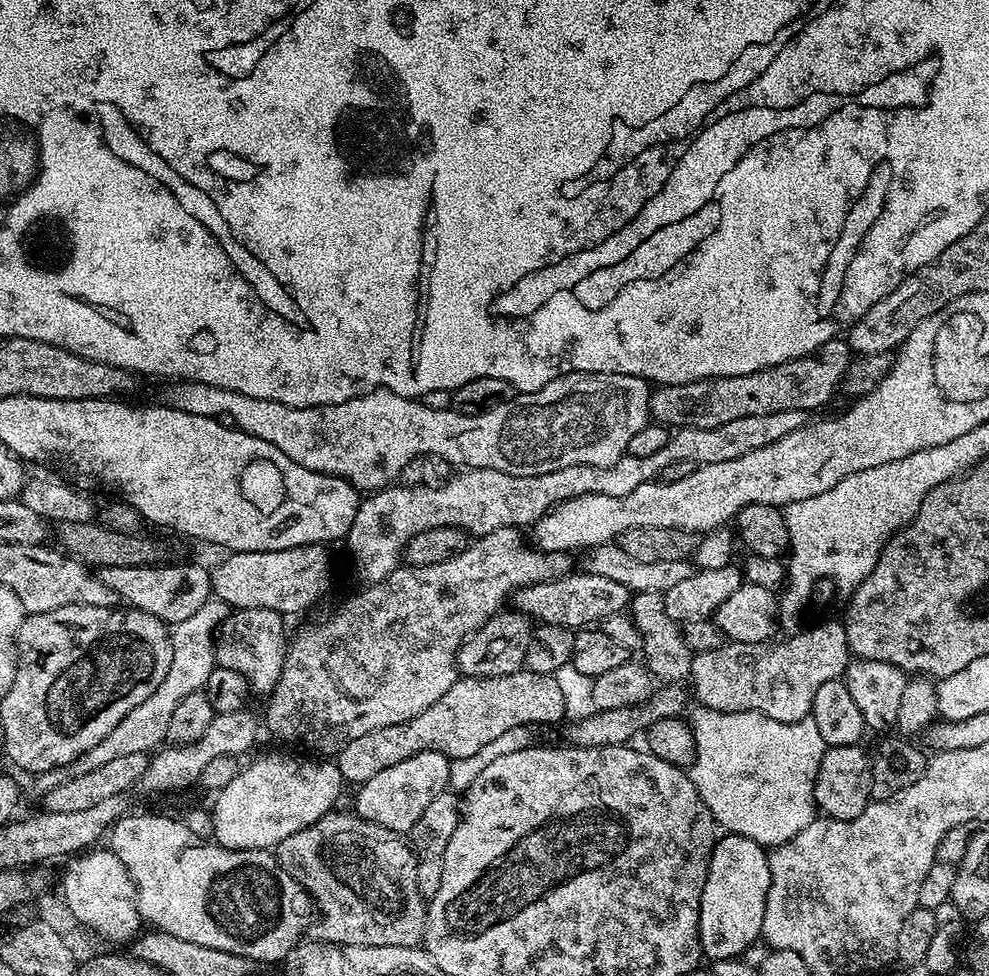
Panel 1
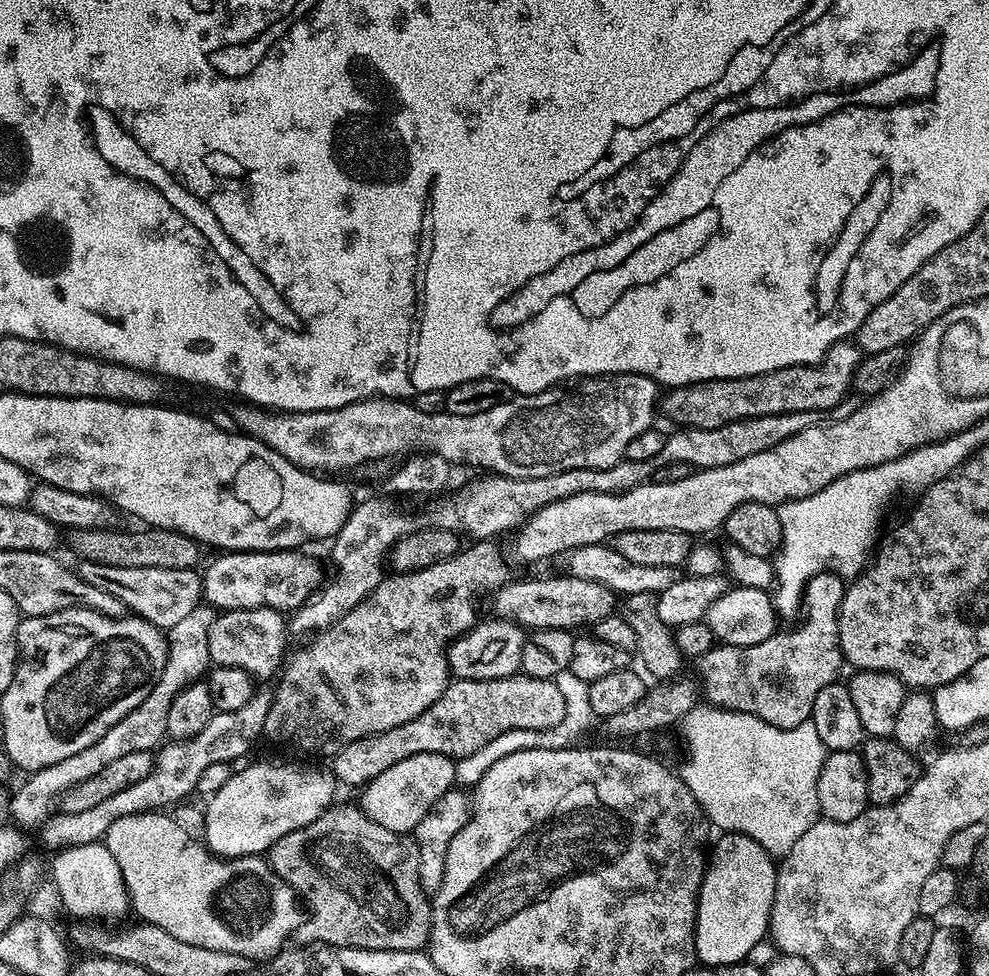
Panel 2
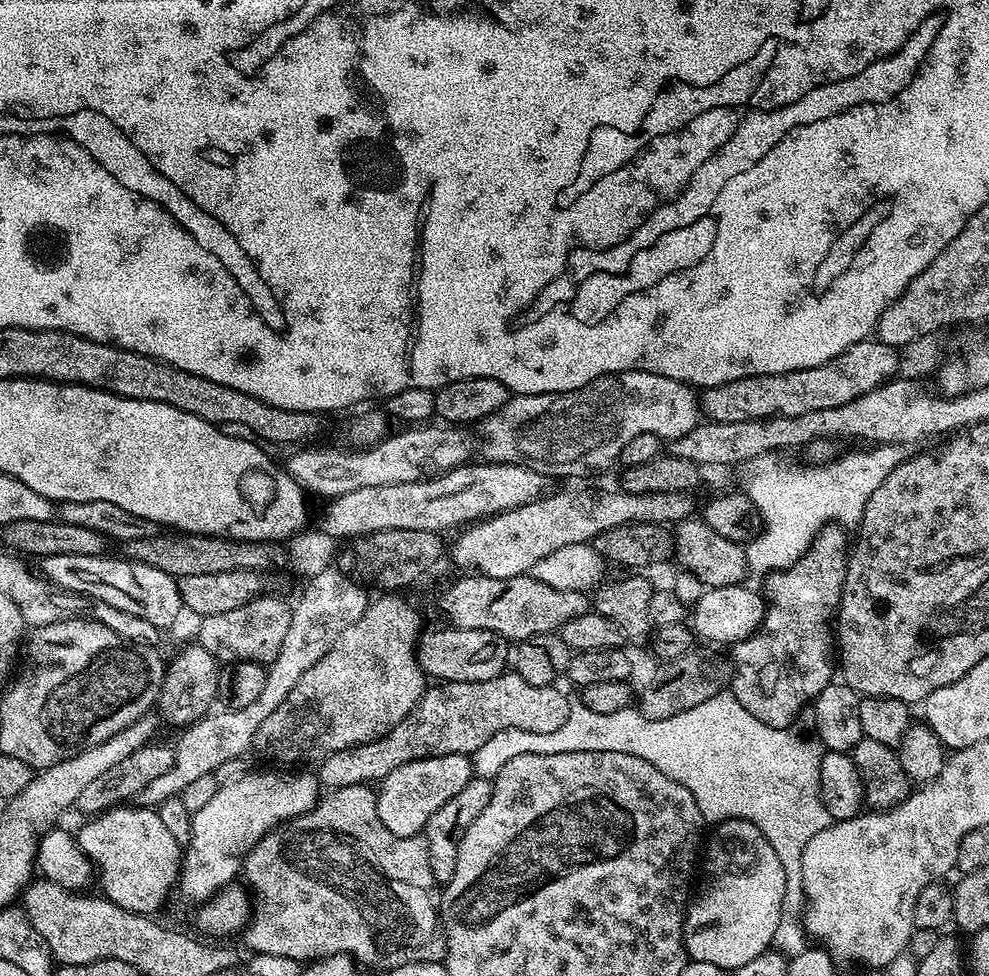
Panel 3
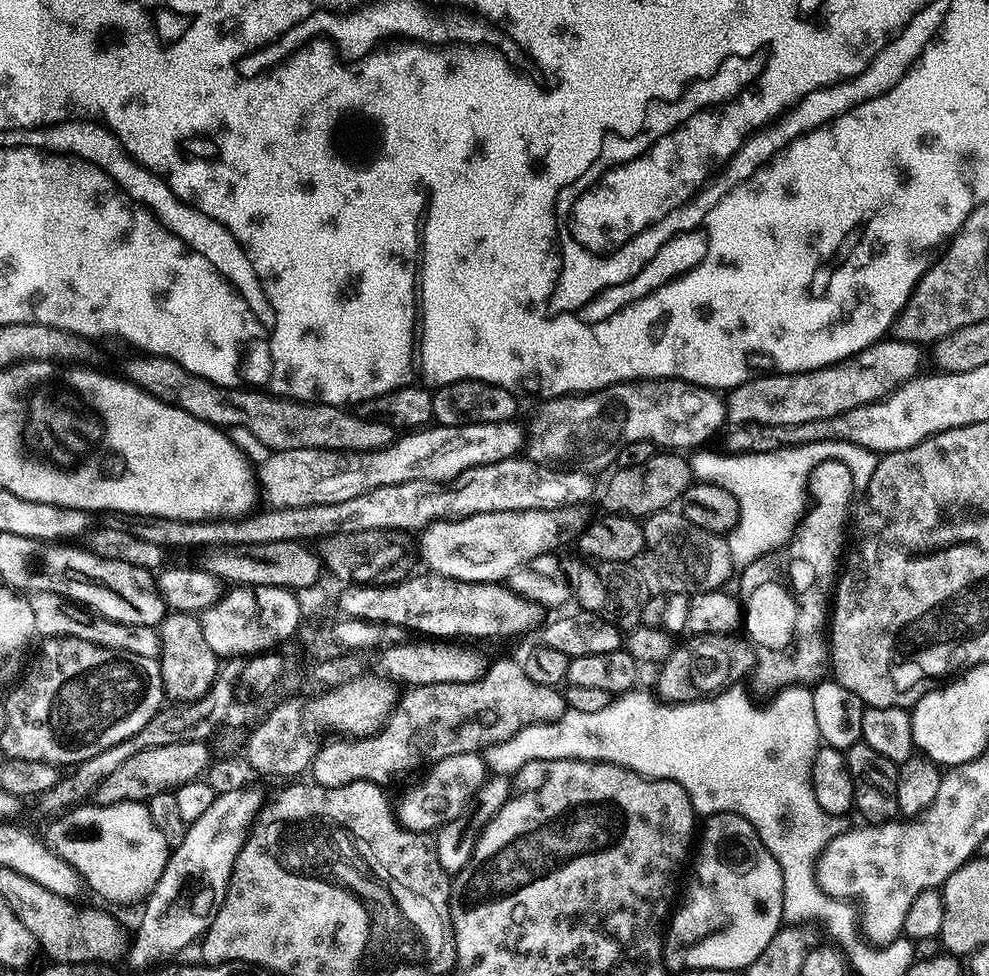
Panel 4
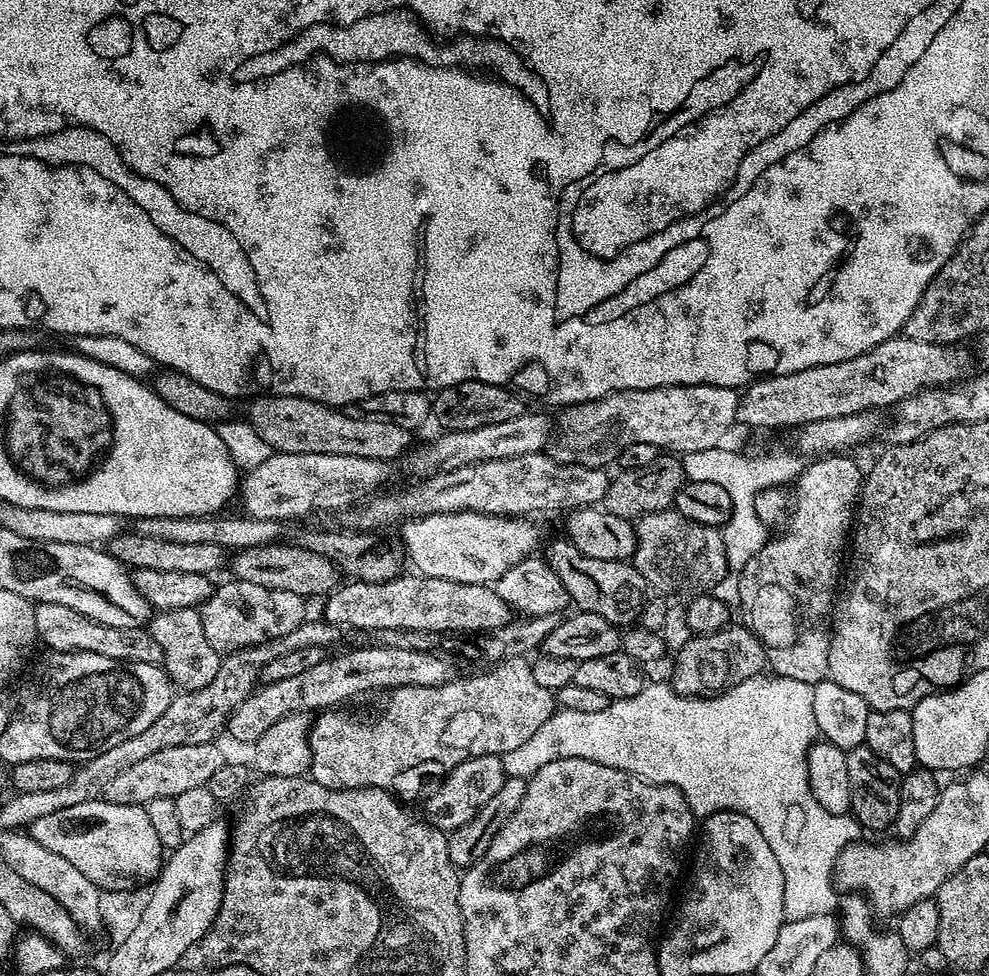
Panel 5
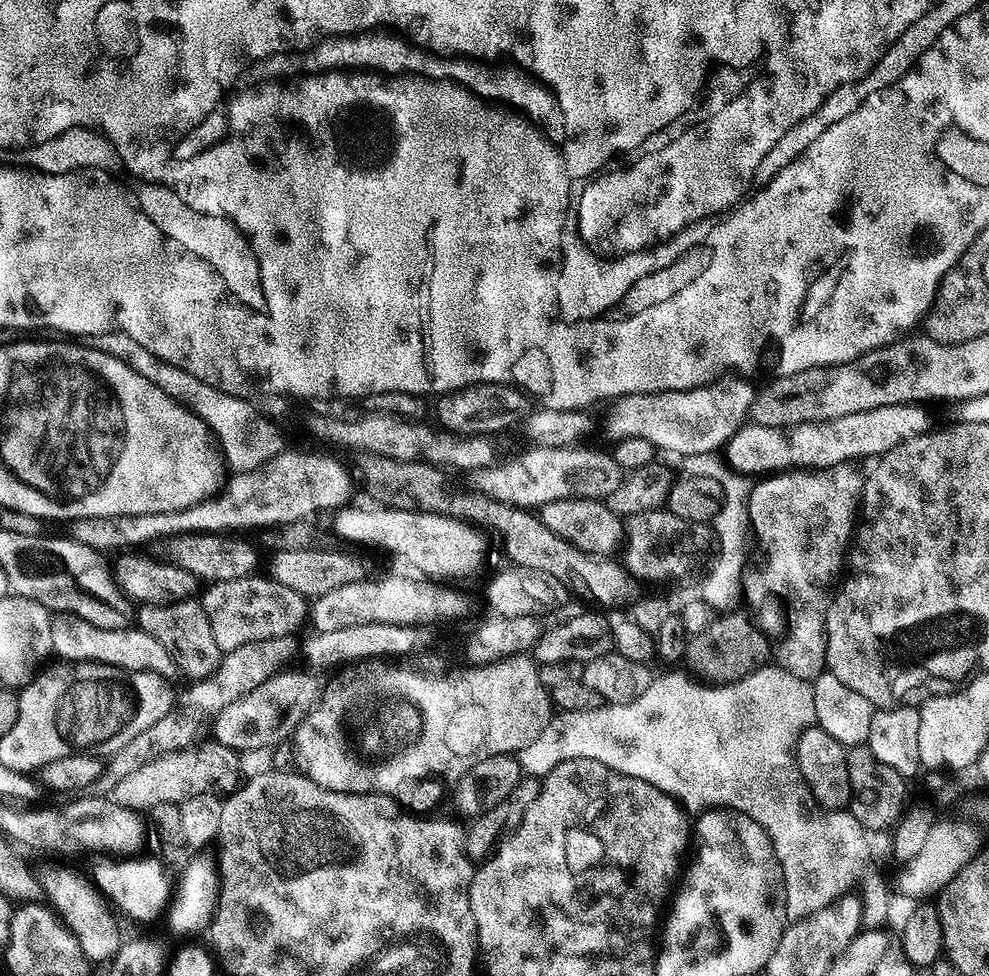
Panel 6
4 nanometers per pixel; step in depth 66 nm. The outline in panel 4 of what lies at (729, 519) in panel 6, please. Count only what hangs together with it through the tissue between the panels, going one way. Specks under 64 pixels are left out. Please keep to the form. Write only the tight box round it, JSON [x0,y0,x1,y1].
[691,440,850,569]

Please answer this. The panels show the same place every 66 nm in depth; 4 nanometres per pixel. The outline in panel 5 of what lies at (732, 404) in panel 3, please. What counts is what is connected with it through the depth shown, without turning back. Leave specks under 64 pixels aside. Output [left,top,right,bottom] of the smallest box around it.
[736,334,973,430]

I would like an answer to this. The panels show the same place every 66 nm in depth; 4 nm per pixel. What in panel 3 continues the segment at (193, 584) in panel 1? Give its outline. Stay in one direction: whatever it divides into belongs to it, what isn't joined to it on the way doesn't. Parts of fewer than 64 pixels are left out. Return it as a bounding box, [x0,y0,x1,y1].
[42,554,182,630]

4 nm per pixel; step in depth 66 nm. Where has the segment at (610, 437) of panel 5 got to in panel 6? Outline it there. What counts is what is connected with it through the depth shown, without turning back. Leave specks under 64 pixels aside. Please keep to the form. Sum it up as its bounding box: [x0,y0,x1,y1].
[604,378,758,458]

